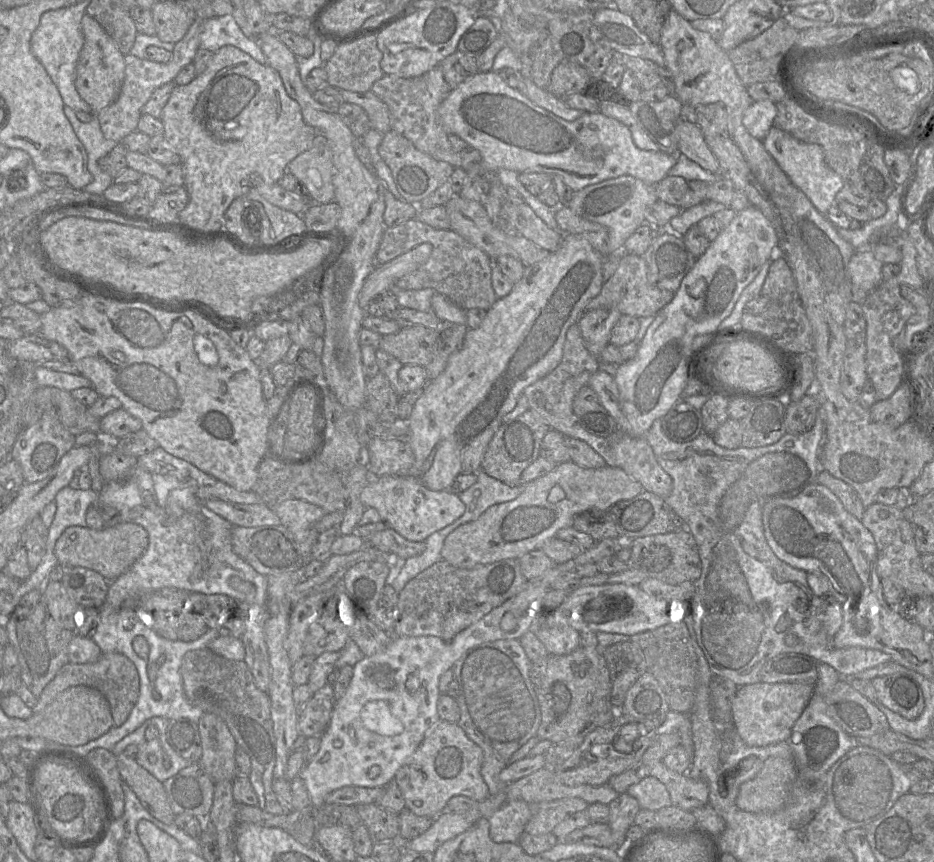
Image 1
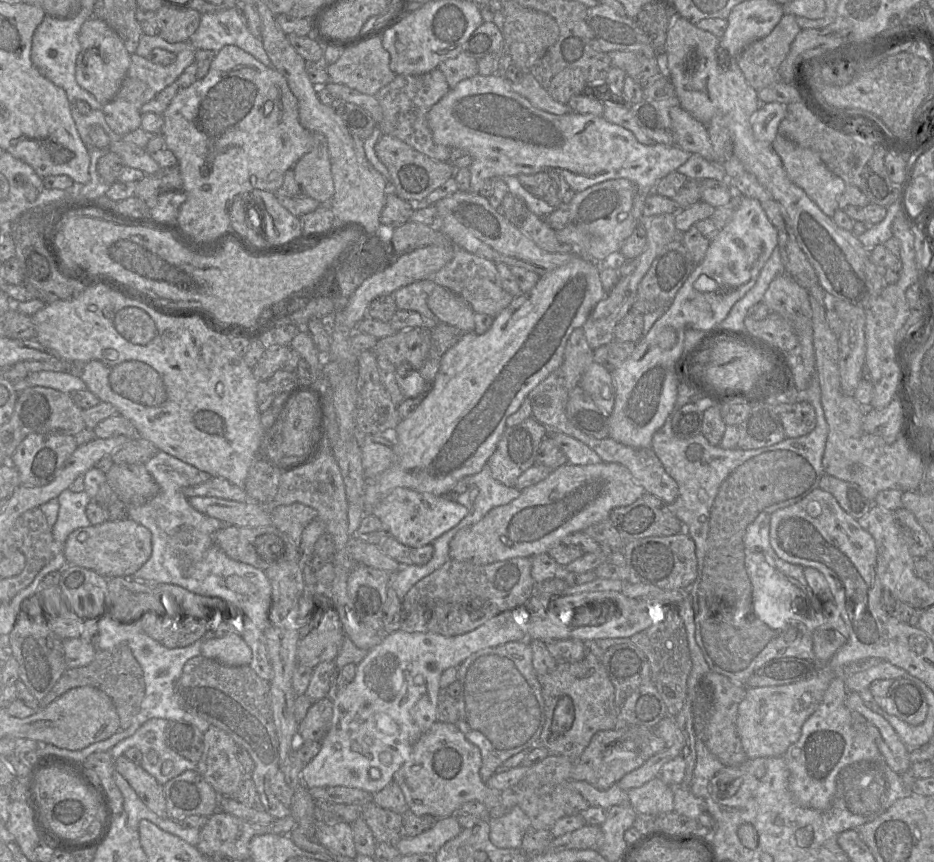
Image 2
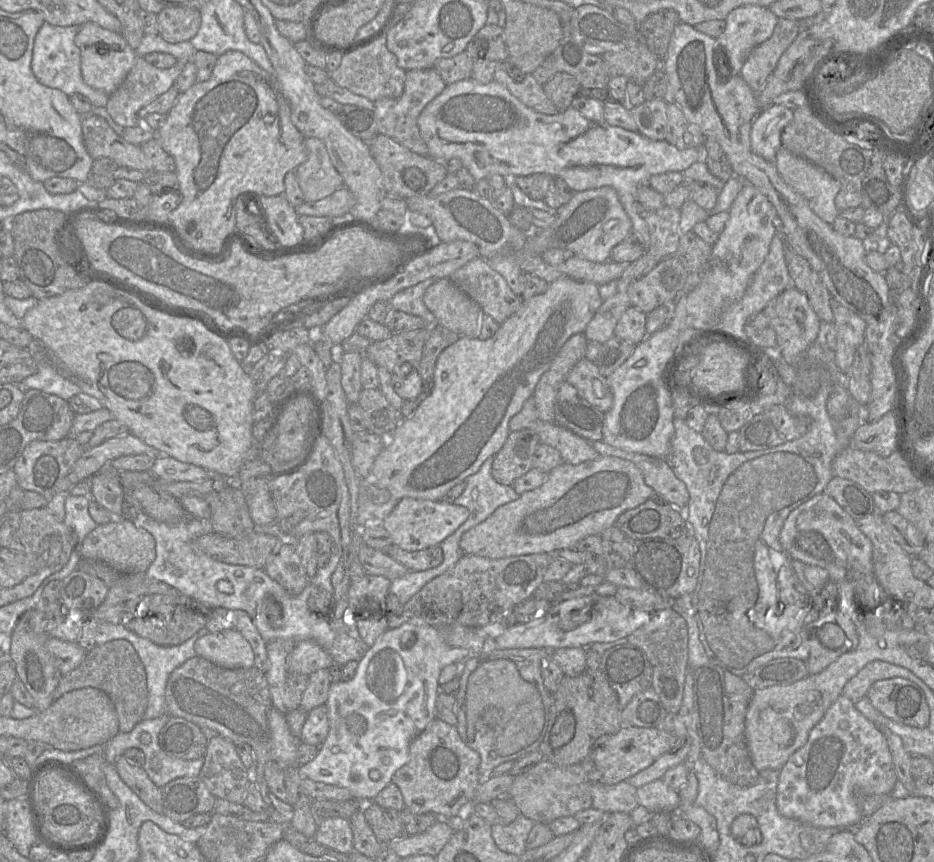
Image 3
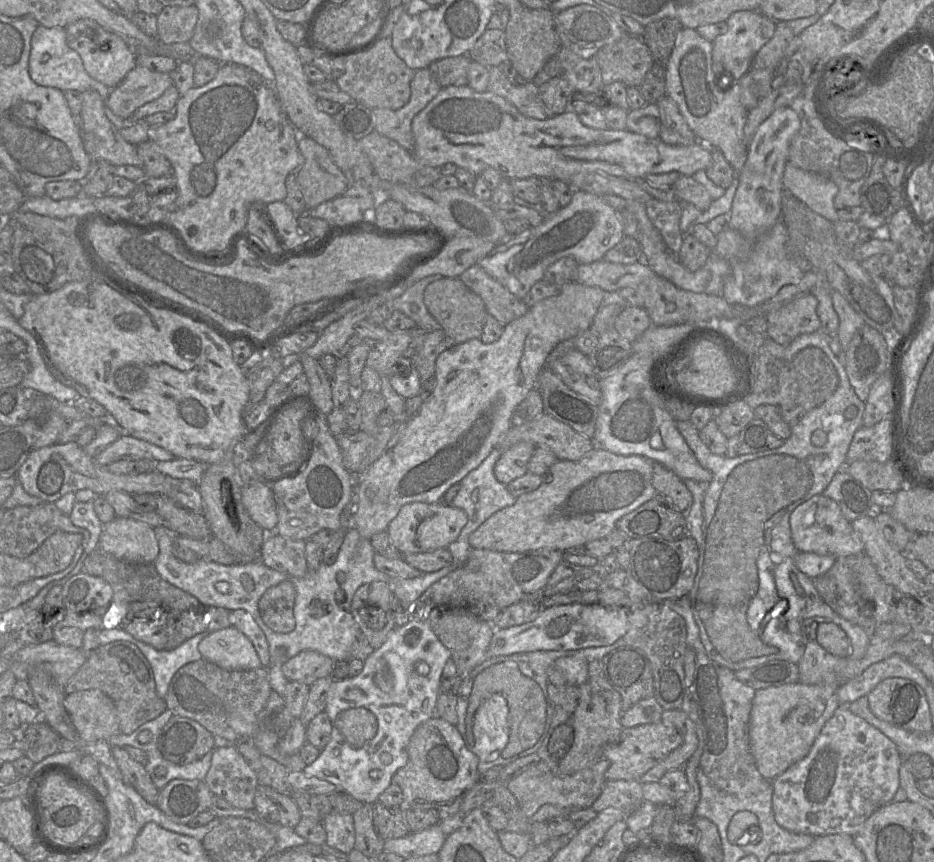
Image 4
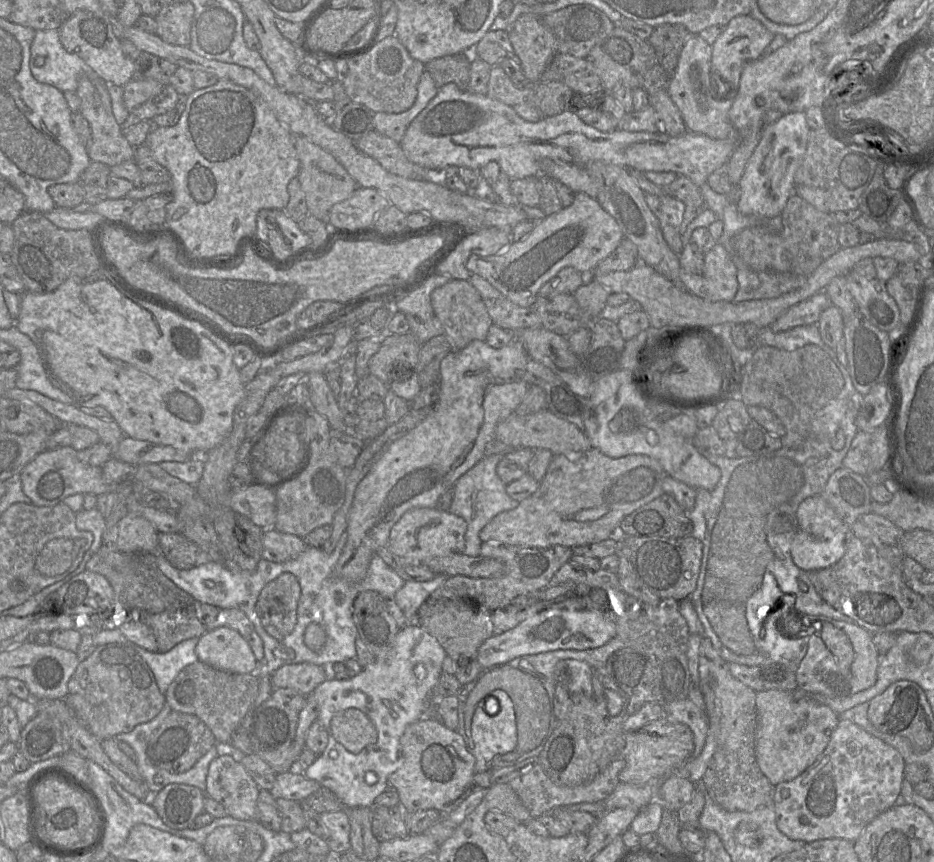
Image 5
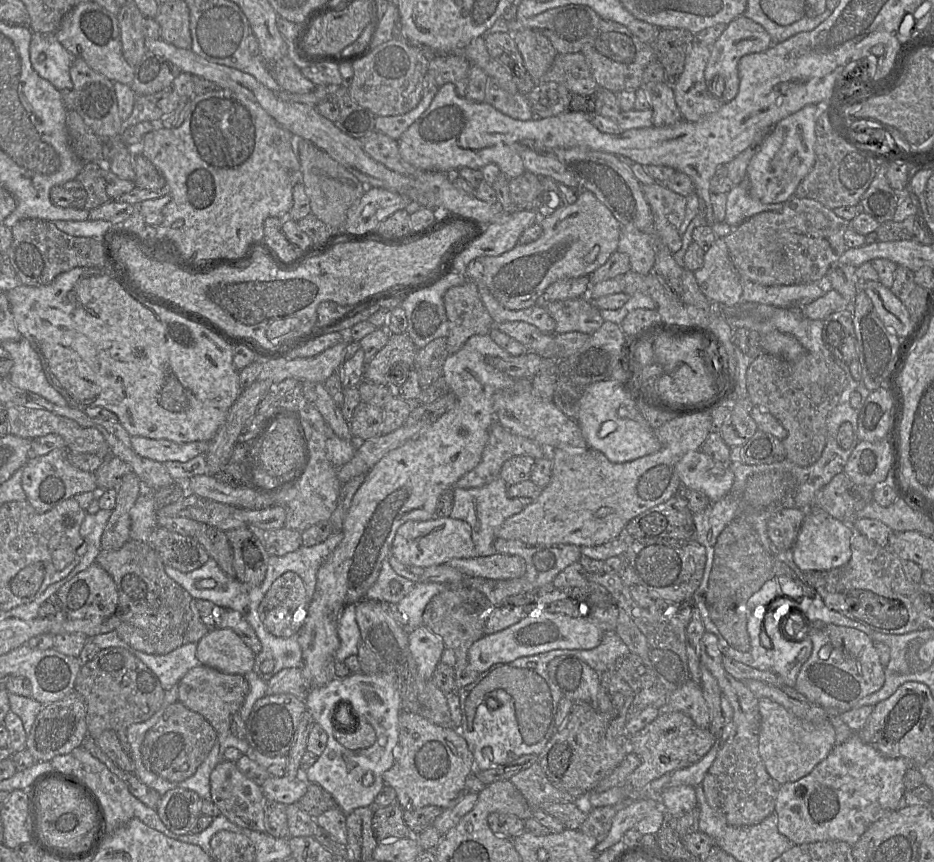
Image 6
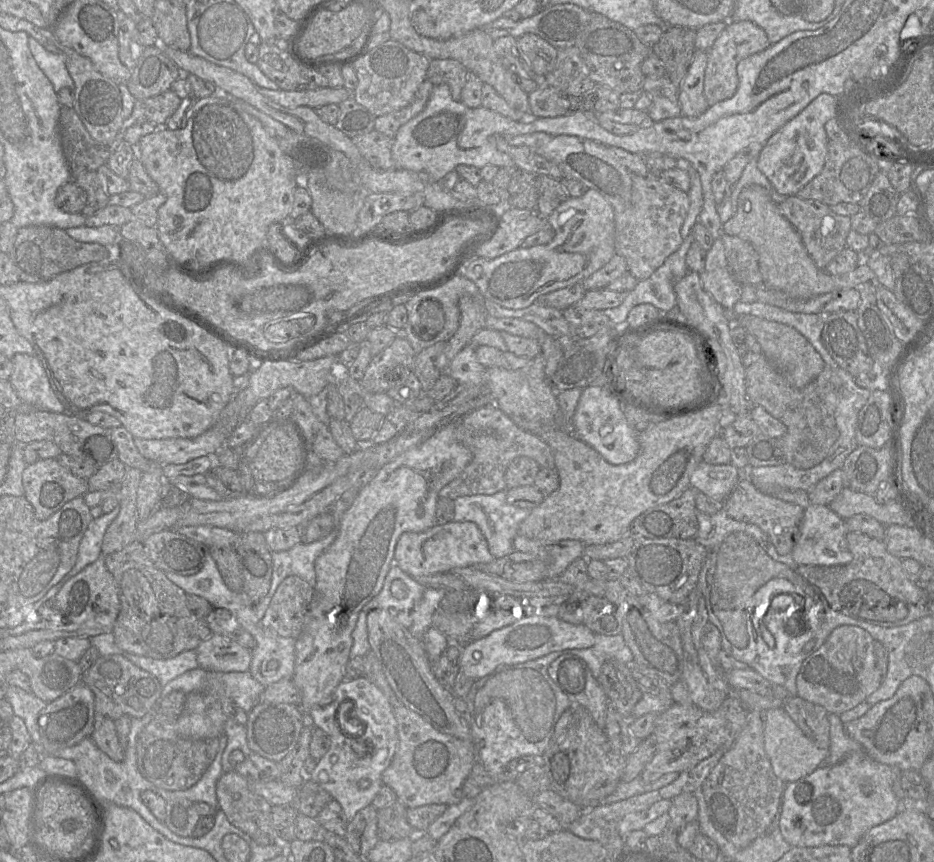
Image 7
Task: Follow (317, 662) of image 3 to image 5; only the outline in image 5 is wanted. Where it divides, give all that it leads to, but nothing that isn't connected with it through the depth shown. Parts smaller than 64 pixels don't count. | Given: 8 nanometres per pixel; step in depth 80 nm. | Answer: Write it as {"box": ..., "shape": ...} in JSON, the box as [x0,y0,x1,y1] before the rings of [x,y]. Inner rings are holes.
{"box":[270,662,329,695],"shape":[[[303,662],[283,665],[270,676],[270,680],[274,689],[291,688],[310,695],[329,676],[329,667]]]}

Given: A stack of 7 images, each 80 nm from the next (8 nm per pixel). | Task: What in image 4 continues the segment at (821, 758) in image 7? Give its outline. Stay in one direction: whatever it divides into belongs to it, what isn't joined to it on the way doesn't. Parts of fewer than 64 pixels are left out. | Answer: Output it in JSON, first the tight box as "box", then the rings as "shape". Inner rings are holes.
{"box":[749,682,840,780],"shape":[[[796,682],[755,690],[749,740],[756,767],[766,780],[774,780],[809,753],[821,729],[840,705],[837,699],[840,686]]]}

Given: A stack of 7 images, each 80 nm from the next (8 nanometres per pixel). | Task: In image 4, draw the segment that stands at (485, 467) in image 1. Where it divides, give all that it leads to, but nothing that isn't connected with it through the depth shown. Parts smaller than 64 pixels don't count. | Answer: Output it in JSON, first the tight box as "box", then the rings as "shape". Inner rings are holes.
{"box":[494,442,535,486],"shape":[[[519,442],[503,450],[494,466],[497,480],[507,486],[513,480],[525,475],[535,447],[530,442]]]}

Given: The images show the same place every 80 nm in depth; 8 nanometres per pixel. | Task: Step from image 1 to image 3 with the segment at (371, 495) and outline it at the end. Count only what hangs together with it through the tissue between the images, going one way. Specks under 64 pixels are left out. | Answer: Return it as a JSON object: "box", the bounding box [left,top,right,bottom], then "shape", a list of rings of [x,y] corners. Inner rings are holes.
{"box":[383,497,468,551],"shape":[[[405,497],[398,501],[393,510],[383,519],[392,544],[405,551],[419,551],[439,545],[453,534],[468,518],[466,507],[440,500],[425,500]]]}

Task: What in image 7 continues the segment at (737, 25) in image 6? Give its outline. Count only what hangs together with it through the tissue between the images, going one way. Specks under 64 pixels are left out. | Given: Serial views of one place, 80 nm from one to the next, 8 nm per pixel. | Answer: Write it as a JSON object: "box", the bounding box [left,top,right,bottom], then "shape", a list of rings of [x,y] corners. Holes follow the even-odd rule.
{"box":[704,20,770,105],"shape":[[[745,20],[727,22],[725,29],[720,33],[712,47],[707,51],[708,61],[704,75],[704,95],[708,105],[731,98],[737,91],[739,78],[737,75],[738,63],[770,46],[765,31],[755,23]]]}

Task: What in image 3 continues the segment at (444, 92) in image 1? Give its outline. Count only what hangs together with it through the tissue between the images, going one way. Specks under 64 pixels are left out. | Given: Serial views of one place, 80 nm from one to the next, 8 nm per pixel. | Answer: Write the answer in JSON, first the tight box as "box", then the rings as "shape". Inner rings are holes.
{"box":[374,68,446,156],"shape":[[[434,68],[406,71],[404,90],[399,98],[381,98],[374,102],[377,133],[389,136],[416,154],[429,156],[429,149],[419,131],[418,118],[446,86]]]}

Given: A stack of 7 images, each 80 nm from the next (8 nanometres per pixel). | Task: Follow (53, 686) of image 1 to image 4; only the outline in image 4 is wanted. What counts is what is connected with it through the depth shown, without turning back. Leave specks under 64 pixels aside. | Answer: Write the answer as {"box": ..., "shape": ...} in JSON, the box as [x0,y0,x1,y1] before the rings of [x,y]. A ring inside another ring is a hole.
{"box":[64,640,166,734],"shape":[[[116,640],[99,645],[70,678],[64,692],[66,695],[89,689],[98,689],[112,699],[117,710],[120,732],[124,734],[132,733],[166,710],[165,699],[157,695],[150,663],[137,646],[128,641]]]}

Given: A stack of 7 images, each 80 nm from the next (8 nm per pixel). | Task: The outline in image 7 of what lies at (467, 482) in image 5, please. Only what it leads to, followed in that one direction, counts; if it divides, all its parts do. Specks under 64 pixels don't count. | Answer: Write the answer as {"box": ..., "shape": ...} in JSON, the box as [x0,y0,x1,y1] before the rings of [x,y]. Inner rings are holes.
{"box":[453,490,531,559],"shape":[[[507,490],[492,495],[471,495],[455,499],[453,521],[474,522],[485,537],[490,553],[495,559],[503,558],[514,552],[513,540],[518,535],[520,524],[530,514],[531,509],[517,507],[507,502]]]}

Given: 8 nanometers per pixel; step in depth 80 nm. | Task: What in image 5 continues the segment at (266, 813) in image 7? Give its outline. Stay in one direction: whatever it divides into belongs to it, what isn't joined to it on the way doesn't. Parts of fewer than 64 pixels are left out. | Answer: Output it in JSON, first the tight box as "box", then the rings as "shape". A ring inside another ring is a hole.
{"box":[205,755,260,820],"shape":[[[218,755],[211,761],[205,793],[222,804],[228,816],[257,820],[260,790],[242,763],[231,755]]]}

